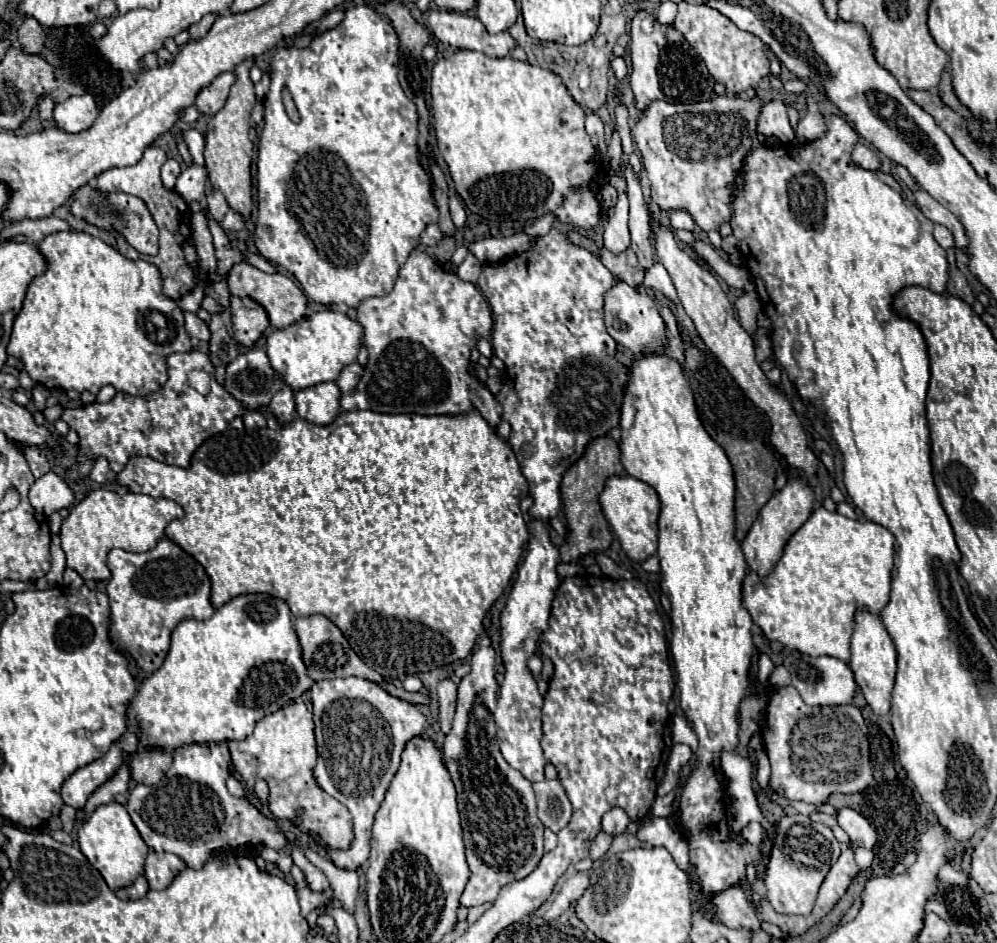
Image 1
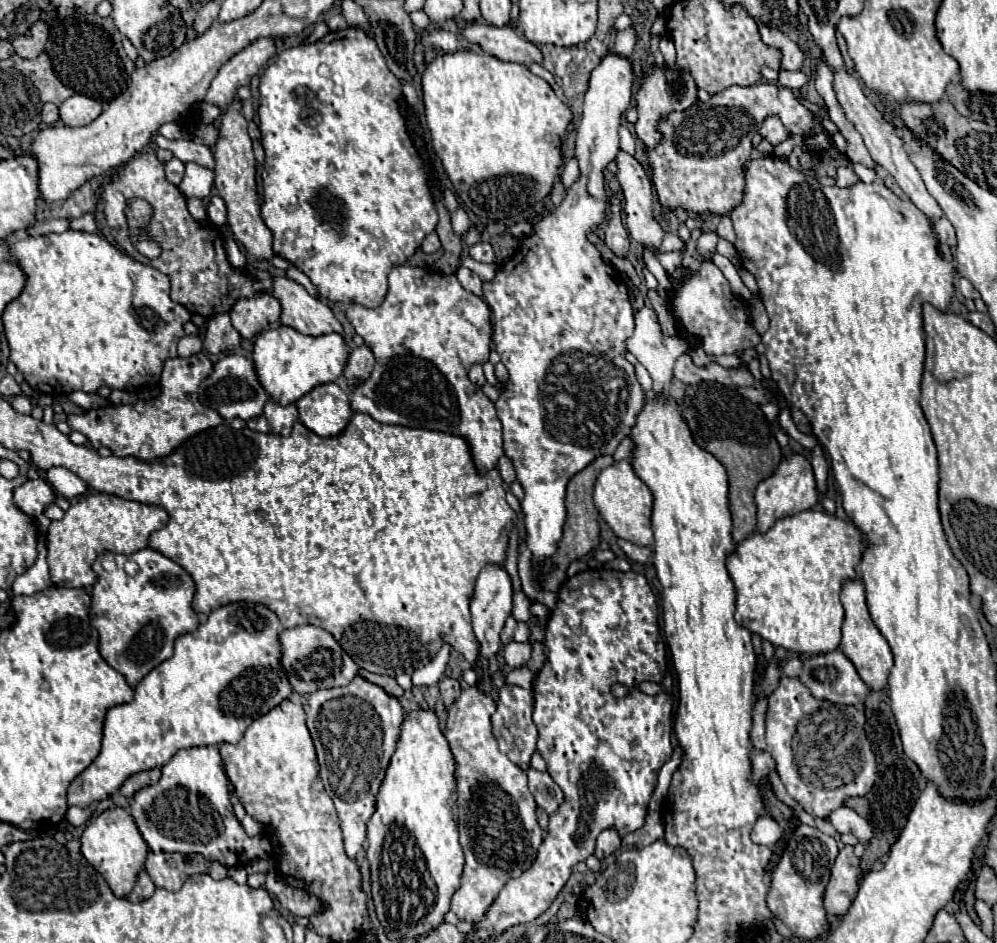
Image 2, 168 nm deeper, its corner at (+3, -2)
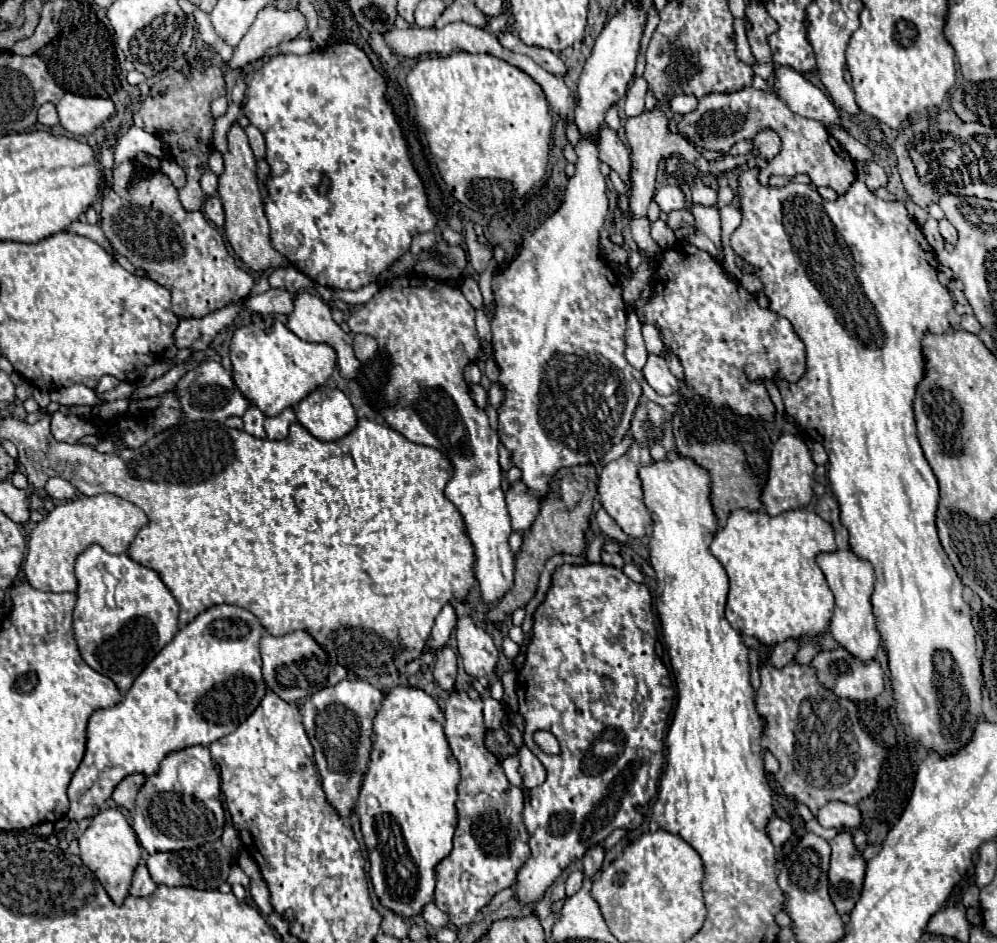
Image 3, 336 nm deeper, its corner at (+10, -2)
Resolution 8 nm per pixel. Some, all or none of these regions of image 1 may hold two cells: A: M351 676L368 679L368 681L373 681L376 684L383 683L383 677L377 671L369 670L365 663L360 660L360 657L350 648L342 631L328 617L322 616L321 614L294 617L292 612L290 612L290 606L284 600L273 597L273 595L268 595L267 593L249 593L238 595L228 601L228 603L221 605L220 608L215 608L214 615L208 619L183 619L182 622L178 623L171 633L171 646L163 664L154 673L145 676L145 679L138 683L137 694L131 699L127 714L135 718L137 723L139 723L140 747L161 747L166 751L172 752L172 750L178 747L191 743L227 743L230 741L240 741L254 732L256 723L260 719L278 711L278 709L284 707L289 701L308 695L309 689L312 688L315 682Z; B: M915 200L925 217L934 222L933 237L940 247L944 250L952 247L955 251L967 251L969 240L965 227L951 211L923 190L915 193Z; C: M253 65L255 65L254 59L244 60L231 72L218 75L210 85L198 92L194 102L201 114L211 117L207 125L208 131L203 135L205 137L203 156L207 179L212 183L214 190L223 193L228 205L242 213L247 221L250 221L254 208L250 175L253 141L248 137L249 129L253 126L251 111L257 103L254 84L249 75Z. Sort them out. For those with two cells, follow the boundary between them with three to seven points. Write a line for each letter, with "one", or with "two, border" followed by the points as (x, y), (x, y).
A: two, border (294, 617), (293, 628), (301, 648), (301, 656), (307, 674), (315, 681)
B: two, border (935, 224), (943, 224), (948, 229), (952, 235), (955, 247)
C: two, border (231, 72), (235, 79), (230, 85), (227, 98), (211, 117)

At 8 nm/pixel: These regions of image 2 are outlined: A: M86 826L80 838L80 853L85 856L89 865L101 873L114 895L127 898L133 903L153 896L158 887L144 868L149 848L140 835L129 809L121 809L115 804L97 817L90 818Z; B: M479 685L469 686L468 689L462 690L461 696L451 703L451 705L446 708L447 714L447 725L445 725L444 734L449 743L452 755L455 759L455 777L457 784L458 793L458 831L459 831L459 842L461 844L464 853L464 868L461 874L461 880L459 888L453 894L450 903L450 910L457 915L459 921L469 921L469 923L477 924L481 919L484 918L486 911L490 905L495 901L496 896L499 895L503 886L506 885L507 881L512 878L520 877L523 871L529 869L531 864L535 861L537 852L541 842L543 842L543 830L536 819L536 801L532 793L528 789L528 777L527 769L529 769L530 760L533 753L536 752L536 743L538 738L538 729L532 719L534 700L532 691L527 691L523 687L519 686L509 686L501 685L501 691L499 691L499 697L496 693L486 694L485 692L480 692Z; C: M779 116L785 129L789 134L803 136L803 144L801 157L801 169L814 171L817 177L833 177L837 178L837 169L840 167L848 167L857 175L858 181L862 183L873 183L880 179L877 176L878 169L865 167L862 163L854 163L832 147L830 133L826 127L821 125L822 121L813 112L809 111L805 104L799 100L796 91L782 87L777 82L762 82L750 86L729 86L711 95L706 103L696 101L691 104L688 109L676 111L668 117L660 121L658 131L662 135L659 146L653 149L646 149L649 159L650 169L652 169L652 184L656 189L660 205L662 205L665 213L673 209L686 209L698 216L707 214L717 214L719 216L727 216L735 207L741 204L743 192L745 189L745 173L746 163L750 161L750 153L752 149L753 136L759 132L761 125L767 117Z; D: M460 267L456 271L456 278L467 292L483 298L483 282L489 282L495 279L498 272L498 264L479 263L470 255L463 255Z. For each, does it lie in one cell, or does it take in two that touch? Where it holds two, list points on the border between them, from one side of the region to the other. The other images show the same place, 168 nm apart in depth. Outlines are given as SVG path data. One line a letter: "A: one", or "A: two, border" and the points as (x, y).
A: two, border (143, 868), (138, 872), (134, 885), (126, 897)
B: two, border (496, 697), (495, 710), (490, 715), (492, 735), (496, 740), (497, 746), (526, 771)
C: one
D: two, border (460, 267), (466, 266), (484, 281)

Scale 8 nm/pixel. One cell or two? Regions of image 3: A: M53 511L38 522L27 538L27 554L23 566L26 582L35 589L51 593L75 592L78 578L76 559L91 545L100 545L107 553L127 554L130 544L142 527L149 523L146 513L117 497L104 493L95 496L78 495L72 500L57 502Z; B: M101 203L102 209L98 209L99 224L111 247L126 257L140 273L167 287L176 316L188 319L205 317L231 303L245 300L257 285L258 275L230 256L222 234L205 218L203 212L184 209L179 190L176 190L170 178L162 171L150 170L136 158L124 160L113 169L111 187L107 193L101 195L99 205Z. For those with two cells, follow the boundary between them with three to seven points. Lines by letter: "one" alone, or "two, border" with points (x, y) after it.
A: one
B: one

